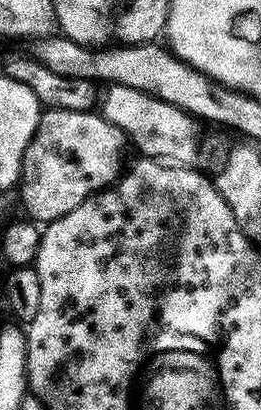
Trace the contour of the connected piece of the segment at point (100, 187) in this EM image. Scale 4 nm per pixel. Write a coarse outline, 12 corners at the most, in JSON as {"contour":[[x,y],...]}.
{"contour":[[47,110],[20,196],[39,225],[110,190],[126,134],[98,113]]}

